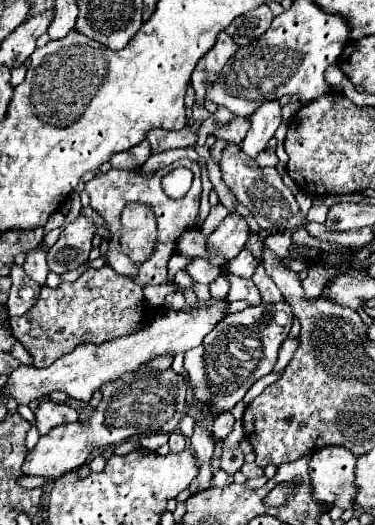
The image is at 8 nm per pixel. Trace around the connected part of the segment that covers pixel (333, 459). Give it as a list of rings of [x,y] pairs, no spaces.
[[[325,446],[313,452],[309,462],[313,496],[329,506],[351,508],[357,494],[355,486],[355,454],[349,454],[343,446]]]

